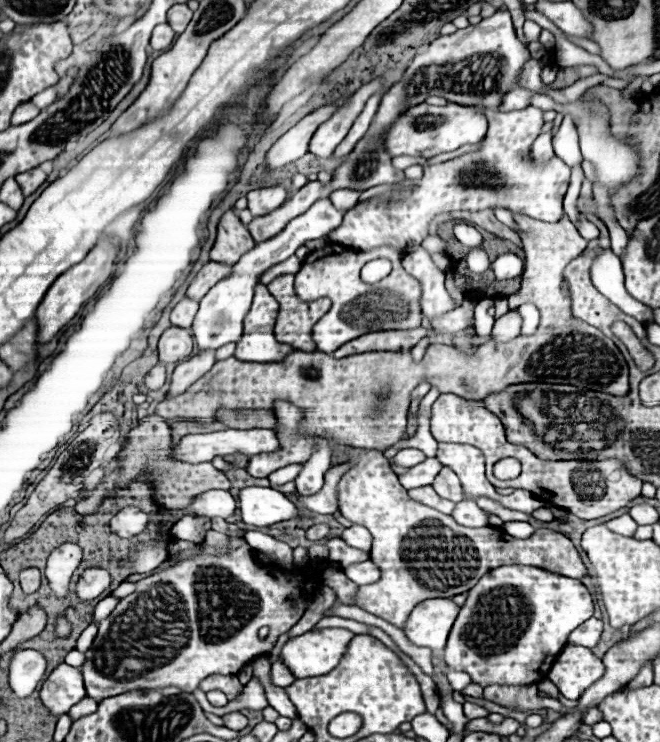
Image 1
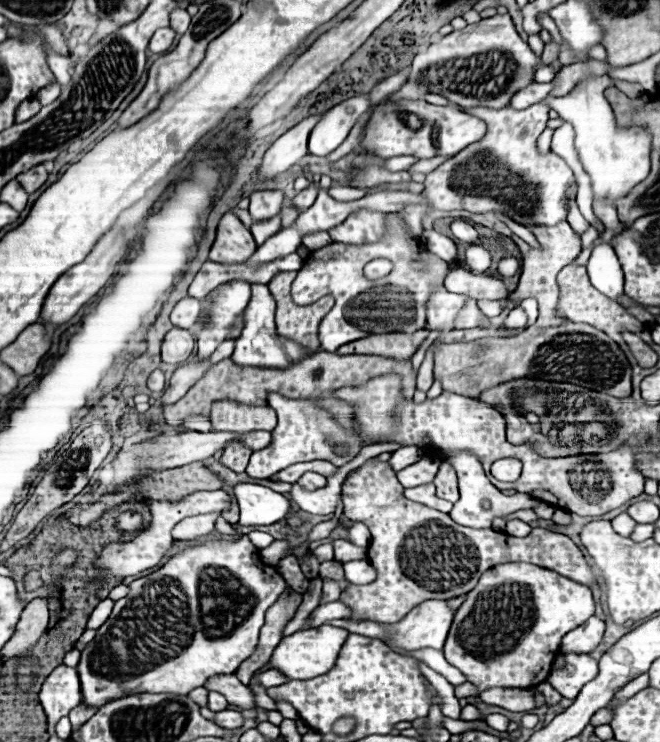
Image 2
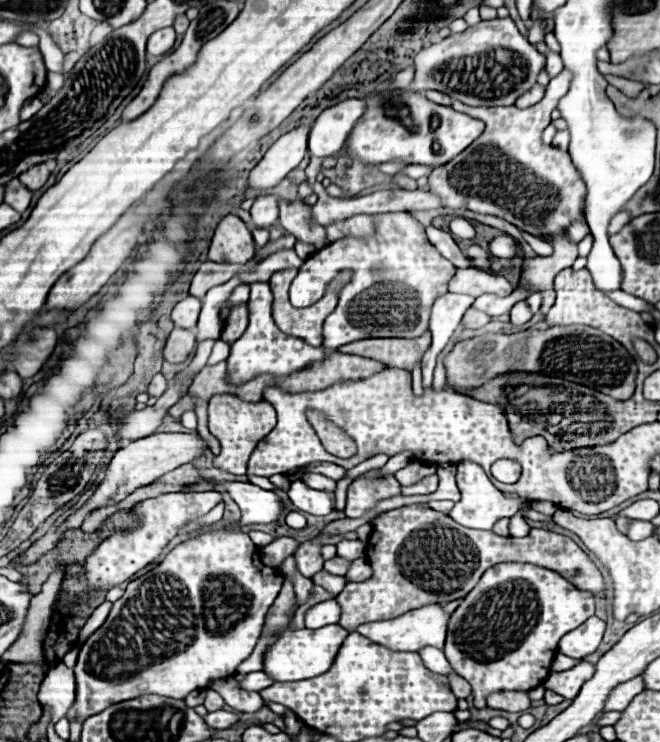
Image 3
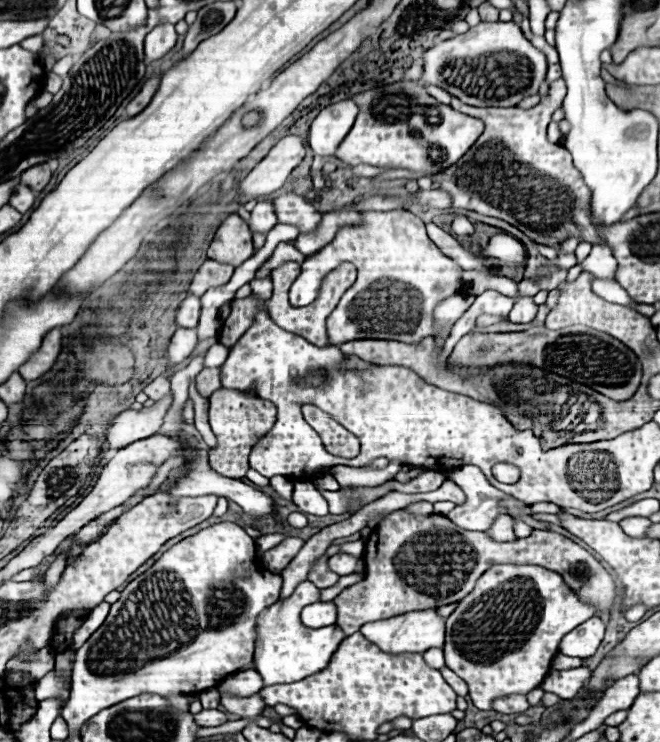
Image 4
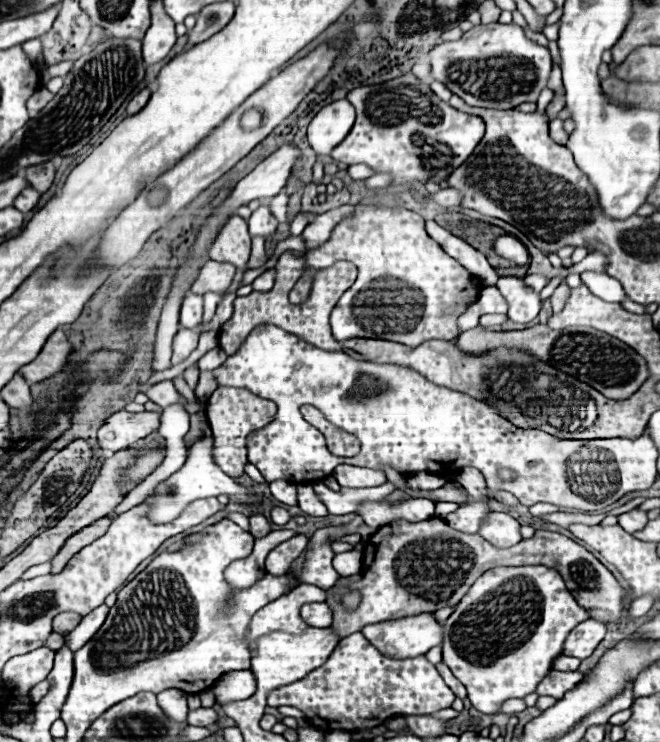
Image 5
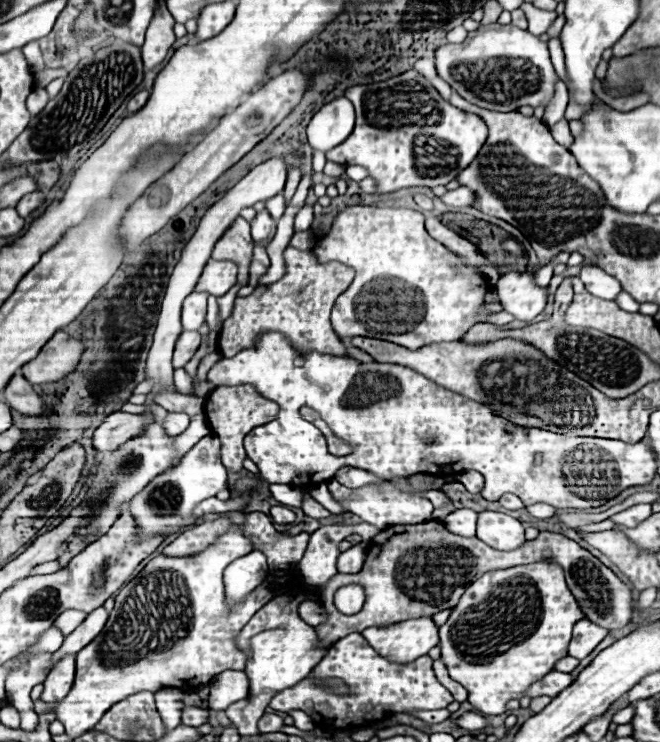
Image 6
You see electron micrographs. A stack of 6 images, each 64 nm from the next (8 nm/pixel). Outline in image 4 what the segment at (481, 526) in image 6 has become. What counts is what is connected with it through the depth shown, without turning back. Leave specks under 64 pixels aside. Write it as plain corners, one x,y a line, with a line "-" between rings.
502,514
498,516
492,526
486,530
486,534
492,538
492,540
498,540
498,542
514,542
518,536
514,534
514,518
508,516
508,514

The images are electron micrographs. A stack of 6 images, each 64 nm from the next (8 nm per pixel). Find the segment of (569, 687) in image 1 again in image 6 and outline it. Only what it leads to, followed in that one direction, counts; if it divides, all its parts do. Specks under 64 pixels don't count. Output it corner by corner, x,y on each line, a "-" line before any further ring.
550,672
550,674
546,674
542,680
534,682
534,684
524,692
524,696
528,696
528,698
550,696
550,698
554,698
554,696
558,696
564,688
568,688
572,682
574,682
574,676
570,676
570,674

